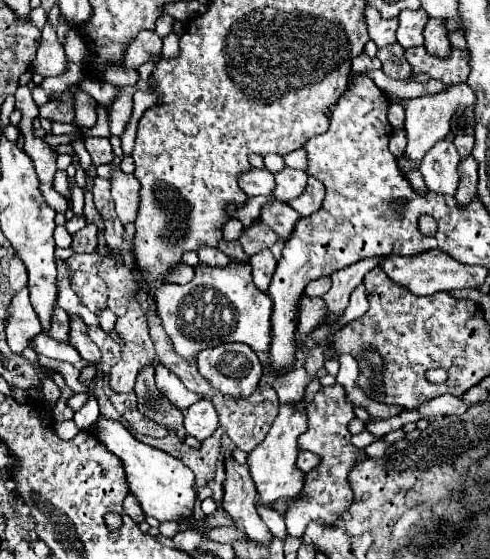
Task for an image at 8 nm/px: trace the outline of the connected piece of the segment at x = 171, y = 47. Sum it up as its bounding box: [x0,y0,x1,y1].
[161,32,179,59]

